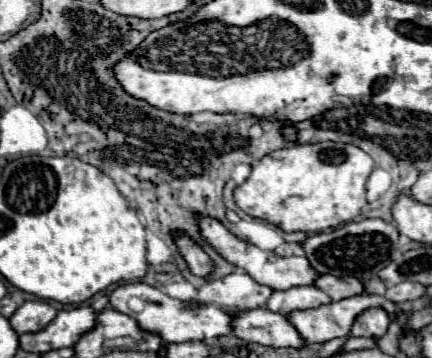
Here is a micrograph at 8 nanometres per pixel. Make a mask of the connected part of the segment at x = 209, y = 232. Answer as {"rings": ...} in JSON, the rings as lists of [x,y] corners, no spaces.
{"rings":[[[200,219],[200,231],[202,237],[230,263],[246,269],[246,273],[260,285],[268,285],[270,289],[290,289],[290,287],[298,287],[298,285],[314,285],[316,277],[320,277],[320,273],[316,273],[316,269],[312,269],[312,263],[306,257],[280,257],[274,251],[262,251],[252,243],[240,241],[238,237],[234,237],[220,221],[216,219]]]}

